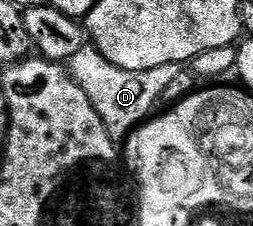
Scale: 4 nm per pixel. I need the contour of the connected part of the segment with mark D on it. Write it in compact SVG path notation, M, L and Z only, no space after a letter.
M92 46L79 50L79 54L75 54L75 58L67 62L67 67L69 75L83 90L83 94L91 98L91 106L95 106L109 137L118 142L124 141L134 128L150 119L154 111L152 108L156 106L157 100L159 104L164 97L167 85L175 82L175 78L179 78L179 74L183 71L180 64L155 66L151 70L138 72L123 70L107 58L103 58L101 51Z

